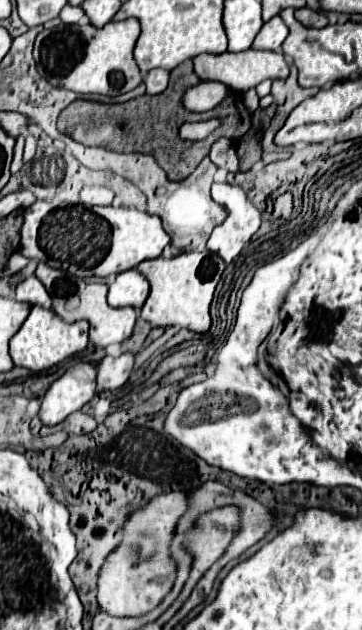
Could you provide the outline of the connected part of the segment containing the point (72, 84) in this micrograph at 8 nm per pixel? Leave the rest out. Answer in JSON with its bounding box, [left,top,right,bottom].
[33,17,143,97]

